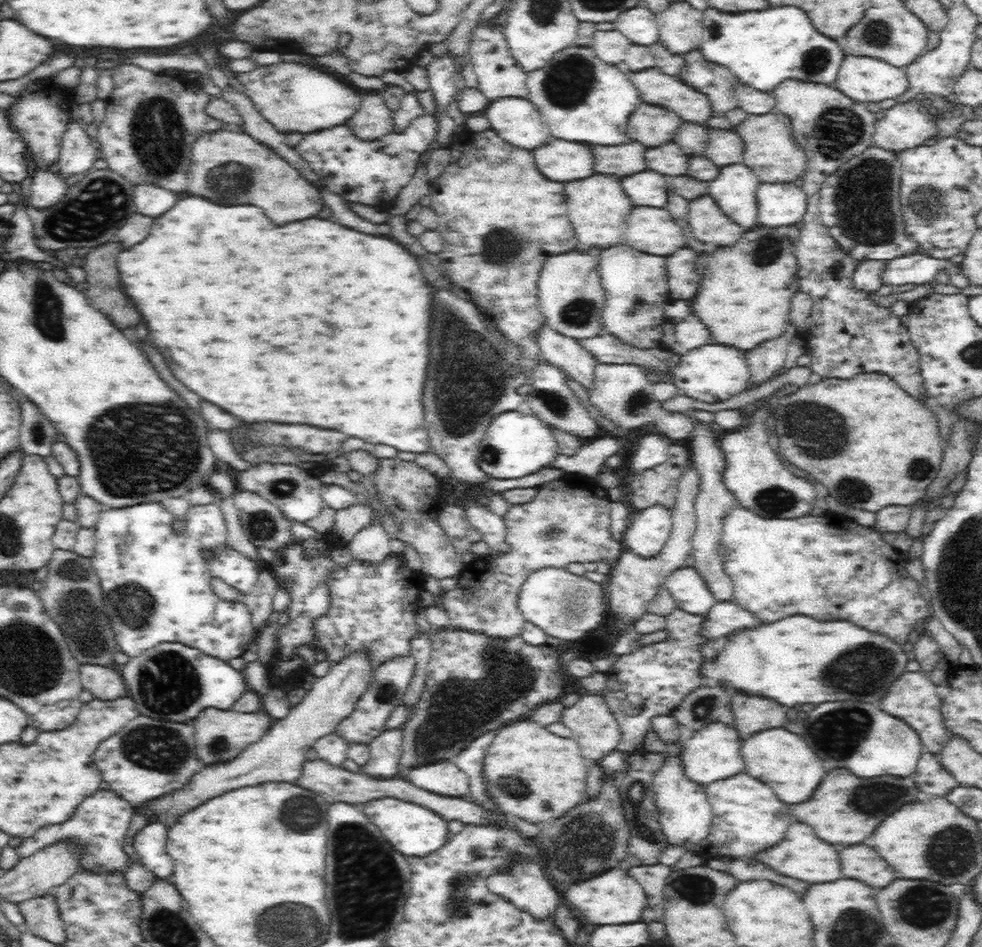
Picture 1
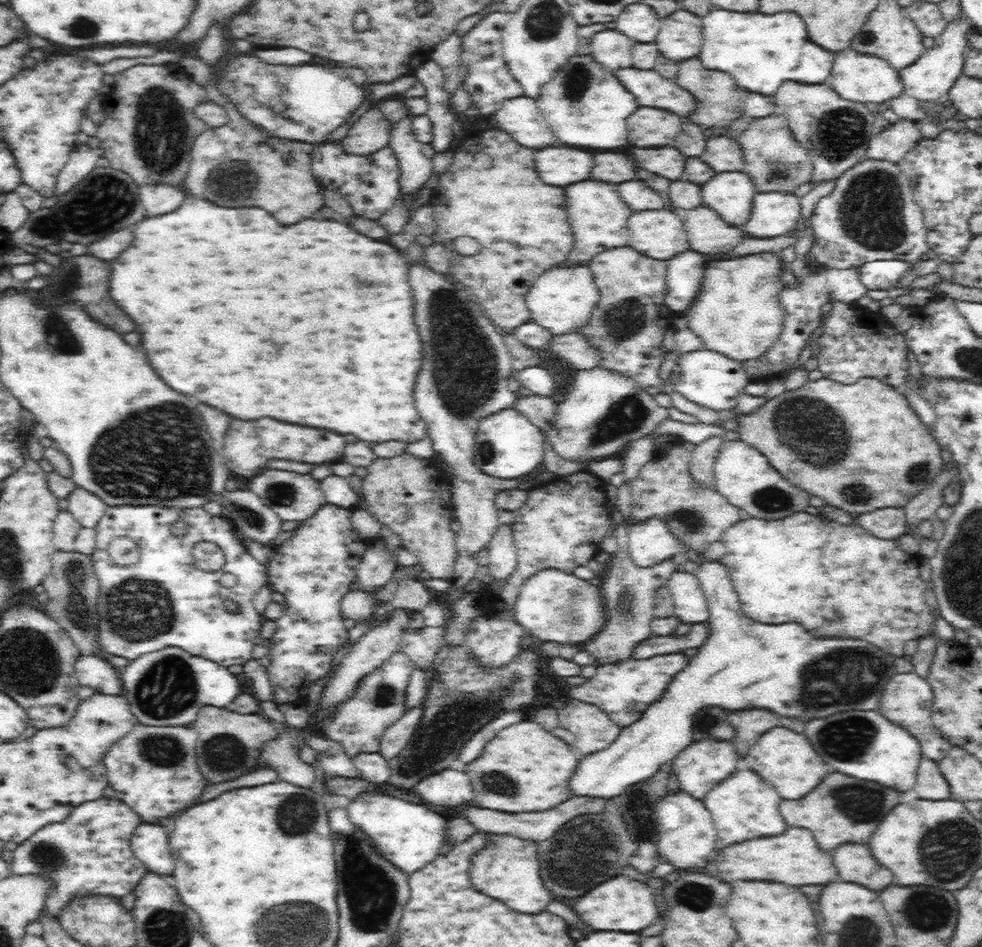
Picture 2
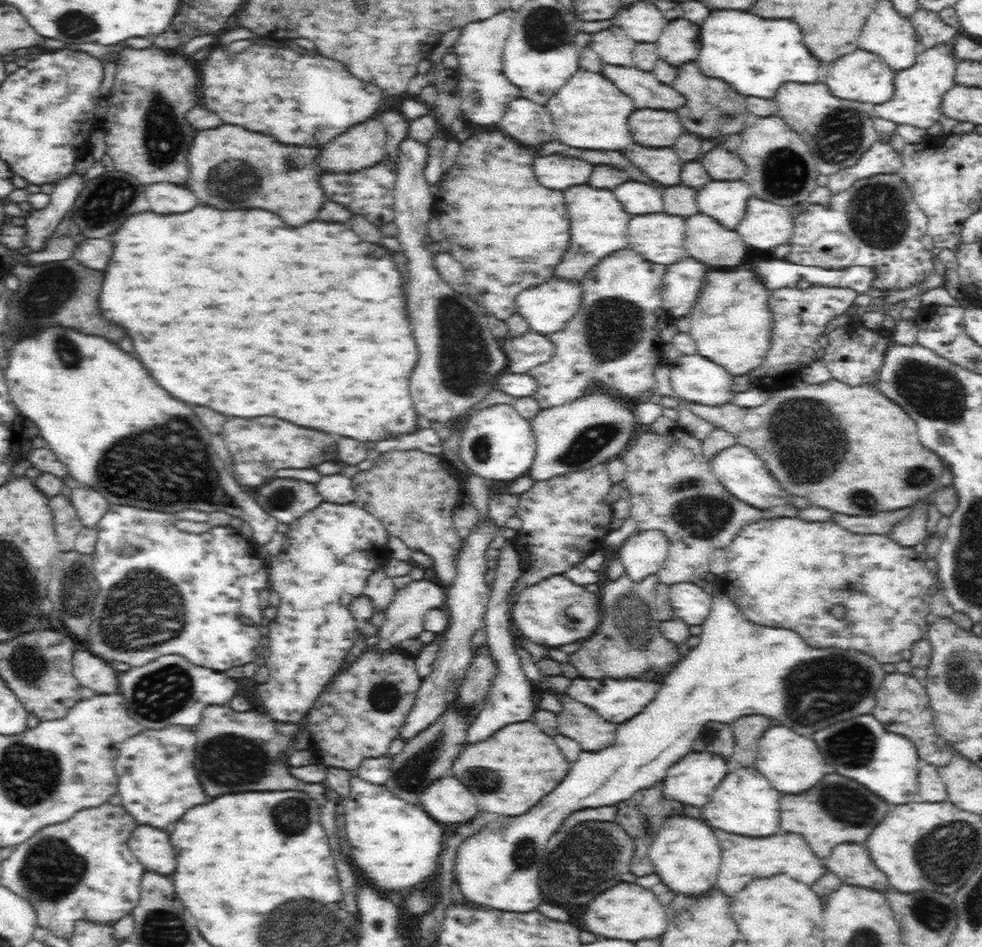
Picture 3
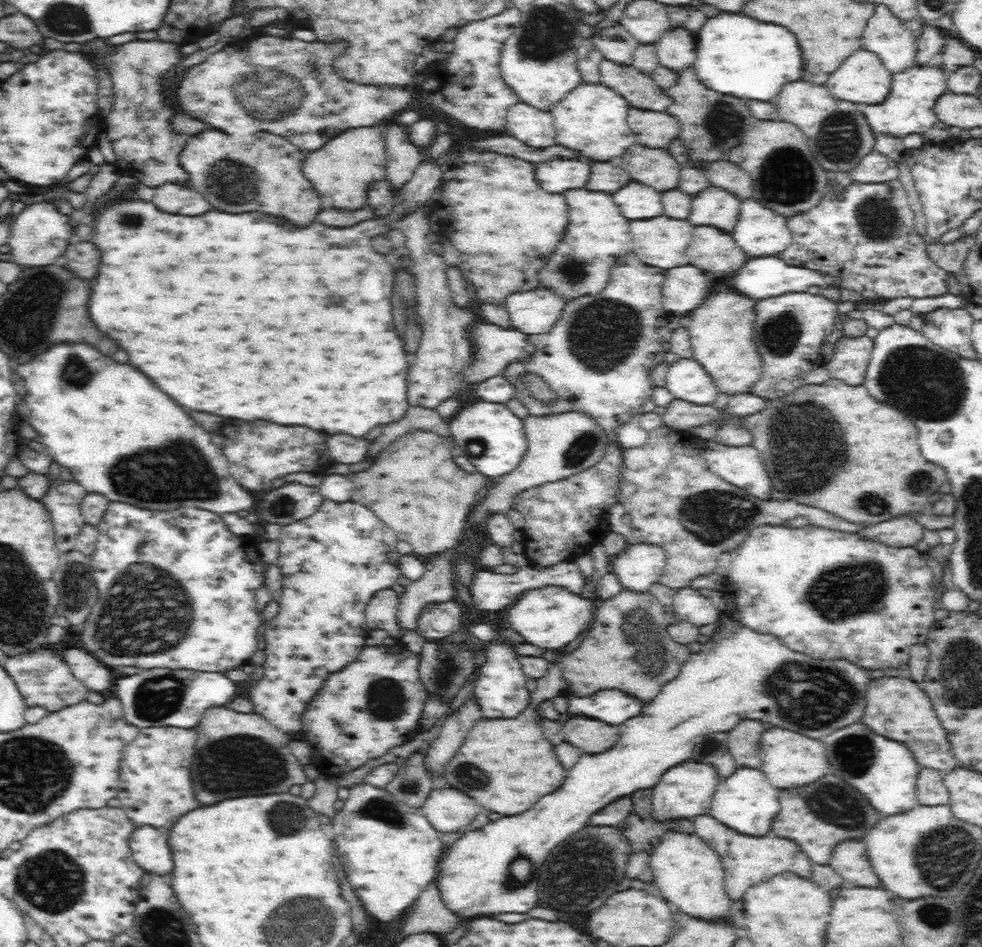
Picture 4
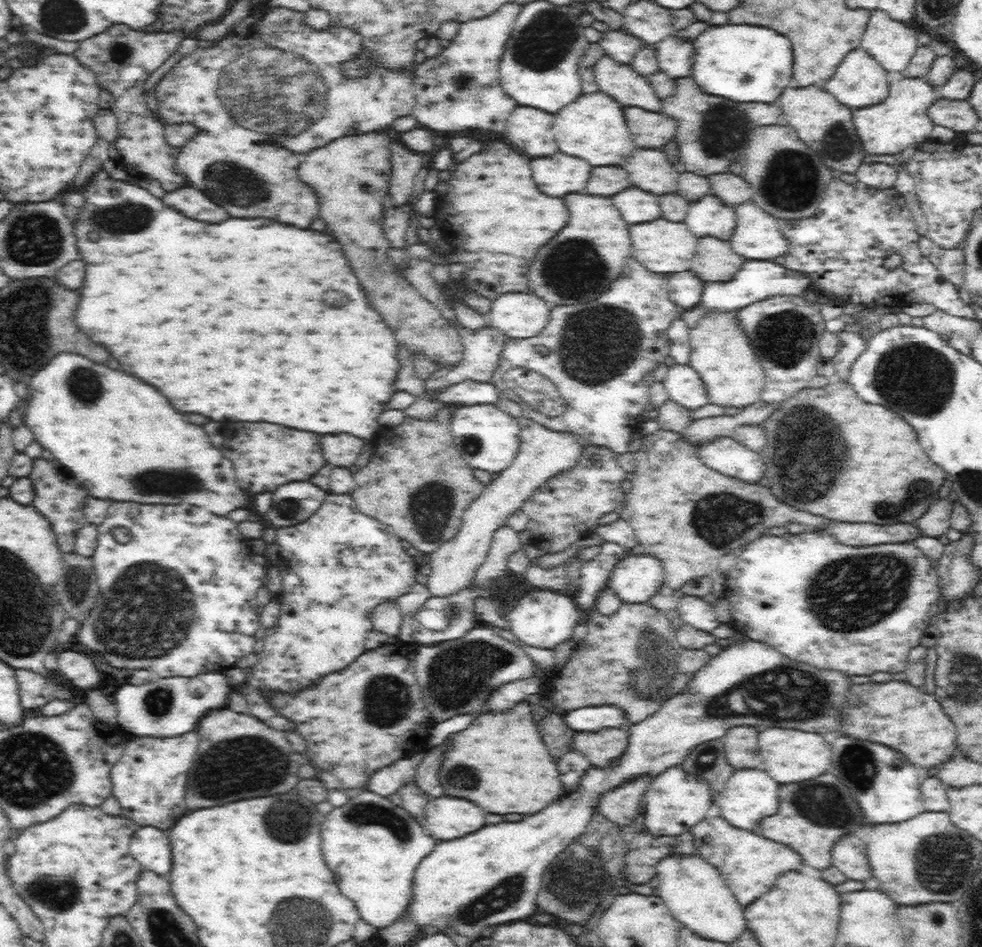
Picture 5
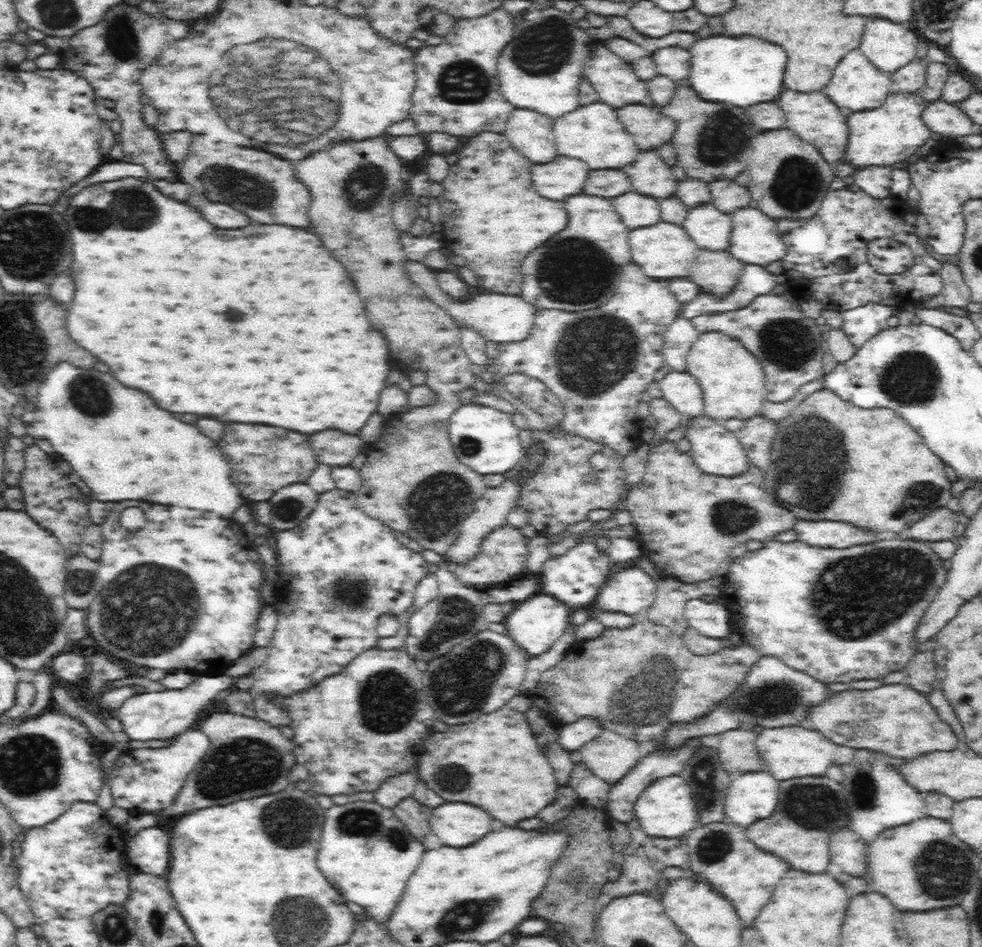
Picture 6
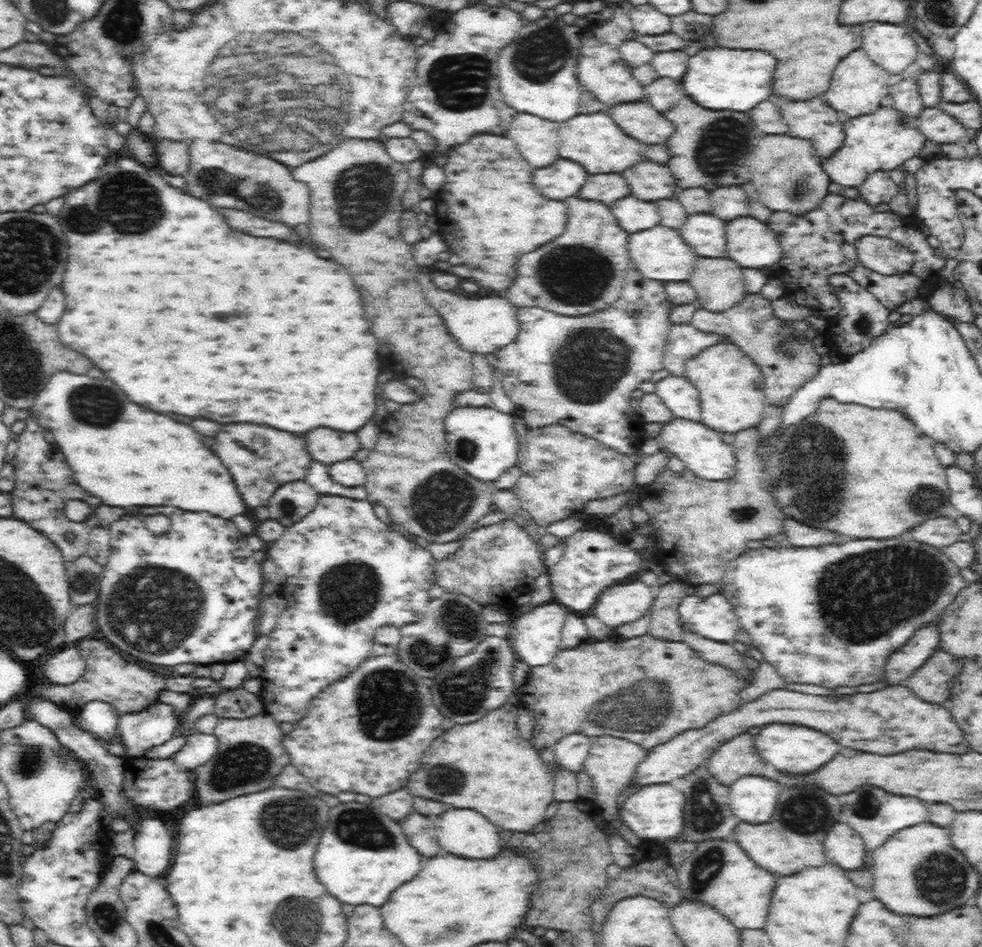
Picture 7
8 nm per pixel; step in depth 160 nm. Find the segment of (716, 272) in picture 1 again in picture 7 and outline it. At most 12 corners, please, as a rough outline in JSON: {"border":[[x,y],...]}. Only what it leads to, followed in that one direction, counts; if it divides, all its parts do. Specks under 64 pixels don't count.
{"border":[[741,348],[685,362],[700,423],[738,434],[763,419],[764,377]]}

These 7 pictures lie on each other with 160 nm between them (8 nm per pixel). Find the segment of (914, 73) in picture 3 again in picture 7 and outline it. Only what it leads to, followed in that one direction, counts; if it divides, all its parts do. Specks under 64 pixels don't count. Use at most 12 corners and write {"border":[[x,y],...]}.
{"border":[[896,111],[843,122],[843,145],[821,166],[830,187],[919,156],[925,137]]}

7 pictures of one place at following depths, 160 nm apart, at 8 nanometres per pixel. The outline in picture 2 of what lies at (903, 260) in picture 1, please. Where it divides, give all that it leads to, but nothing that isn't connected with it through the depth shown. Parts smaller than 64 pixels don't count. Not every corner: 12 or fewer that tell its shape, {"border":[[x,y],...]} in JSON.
{"border":[[900,261],[856,267],[866,290],[887,290],[909,267]]}

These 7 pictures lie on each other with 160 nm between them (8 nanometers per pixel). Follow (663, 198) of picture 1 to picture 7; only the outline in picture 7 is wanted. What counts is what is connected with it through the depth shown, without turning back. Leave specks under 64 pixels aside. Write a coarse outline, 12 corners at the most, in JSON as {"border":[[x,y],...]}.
{"border":[[618,200],[612,214],[621,230],[634,234],[660,224],[656,204]]}

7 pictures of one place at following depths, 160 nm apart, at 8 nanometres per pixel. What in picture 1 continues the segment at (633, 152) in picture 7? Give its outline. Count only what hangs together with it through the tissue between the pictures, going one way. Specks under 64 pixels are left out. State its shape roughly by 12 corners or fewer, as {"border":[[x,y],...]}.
{"border":[[592,48],[527,76],[554,138],[628,142],[640,96]]}

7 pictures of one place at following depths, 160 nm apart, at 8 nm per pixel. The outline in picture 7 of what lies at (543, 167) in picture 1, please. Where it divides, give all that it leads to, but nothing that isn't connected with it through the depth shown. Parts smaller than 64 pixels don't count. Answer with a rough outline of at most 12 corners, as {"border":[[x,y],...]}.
{"border":[[572,160],[534,170],[540,194],[576,196],[588,174]]}

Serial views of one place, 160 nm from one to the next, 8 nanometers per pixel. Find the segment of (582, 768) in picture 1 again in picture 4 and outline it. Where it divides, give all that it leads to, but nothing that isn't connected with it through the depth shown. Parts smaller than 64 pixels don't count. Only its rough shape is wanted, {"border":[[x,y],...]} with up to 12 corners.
{"border":[[535,708],[476,720],[448,786],[516,816],[567,775]]}

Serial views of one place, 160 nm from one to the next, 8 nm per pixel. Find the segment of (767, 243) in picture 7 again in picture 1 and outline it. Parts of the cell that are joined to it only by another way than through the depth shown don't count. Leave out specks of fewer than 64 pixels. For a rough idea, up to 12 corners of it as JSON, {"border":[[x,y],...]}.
{"border":[[760,183],[758,227],[800,225],[806,195],[794,183]]}

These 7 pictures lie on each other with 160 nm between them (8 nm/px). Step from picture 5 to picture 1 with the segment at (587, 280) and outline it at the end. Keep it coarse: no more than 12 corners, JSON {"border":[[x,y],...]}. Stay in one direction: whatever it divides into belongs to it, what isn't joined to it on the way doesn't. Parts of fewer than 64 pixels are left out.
{"border":[[618,178],[566,184],[576,253],[625,242]]}

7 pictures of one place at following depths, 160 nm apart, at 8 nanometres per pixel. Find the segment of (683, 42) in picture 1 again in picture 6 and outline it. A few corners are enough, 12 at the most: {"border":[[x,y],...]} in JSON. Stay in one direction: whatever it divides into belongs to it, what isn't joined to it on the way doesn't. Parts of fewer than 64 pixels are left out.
{"border":[[678,47],[652,53],[658,74],[688,79],[690,53]]}

